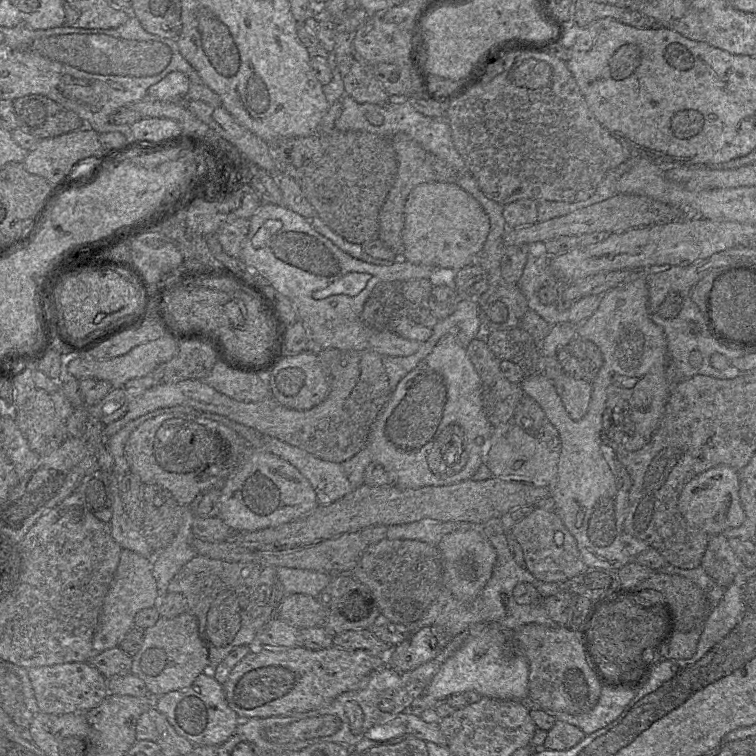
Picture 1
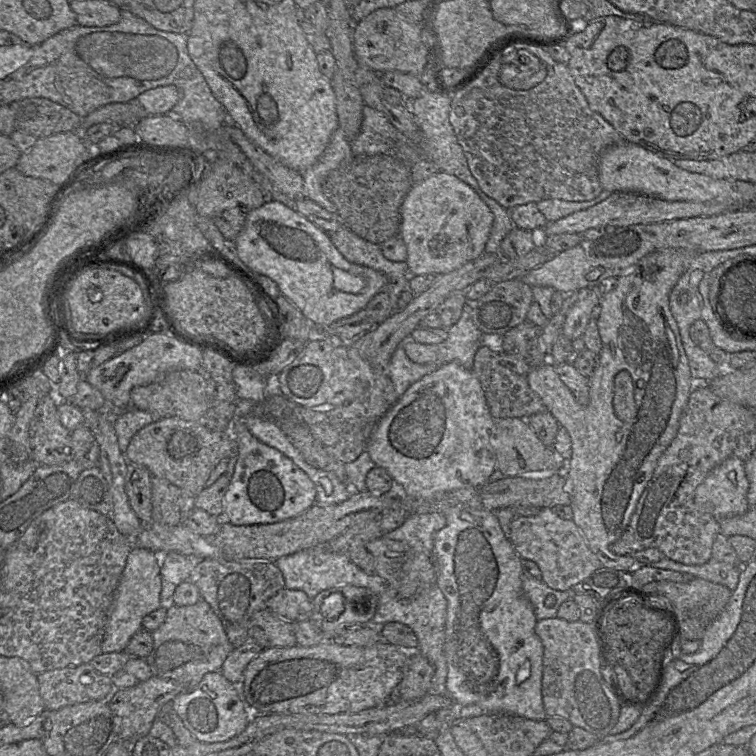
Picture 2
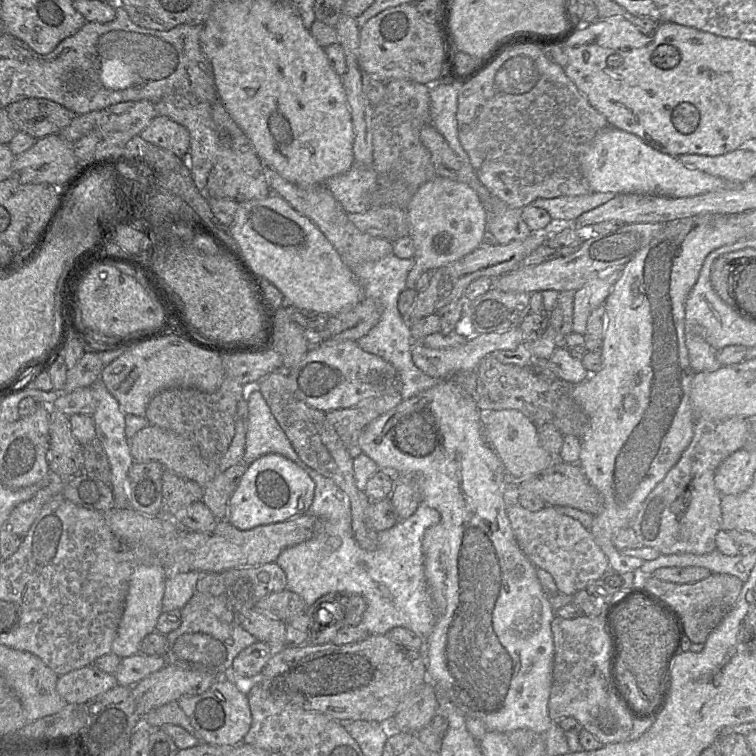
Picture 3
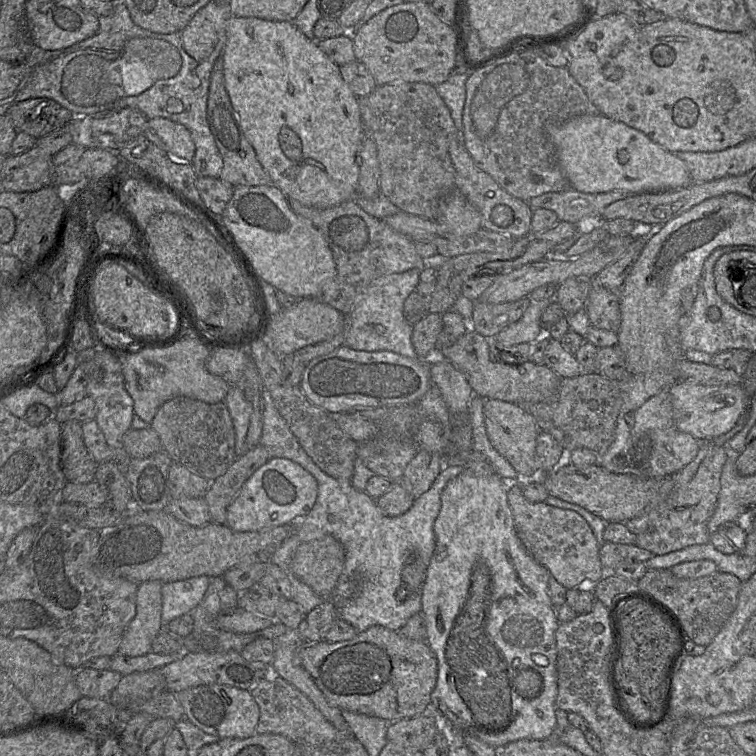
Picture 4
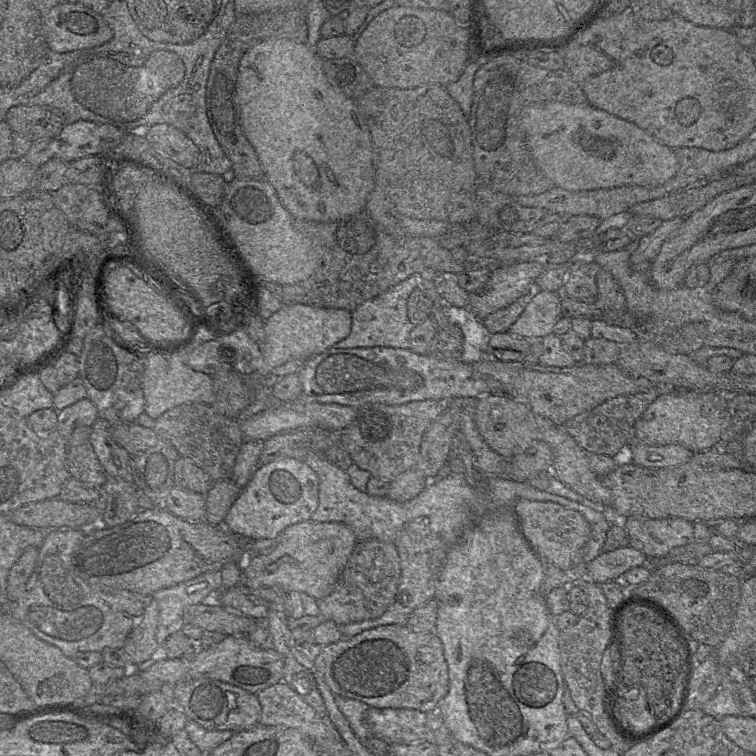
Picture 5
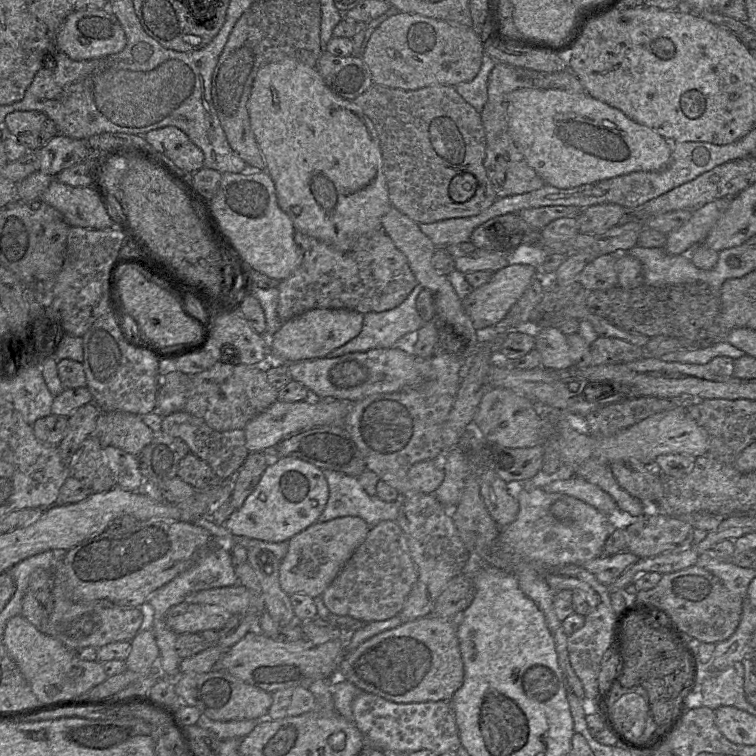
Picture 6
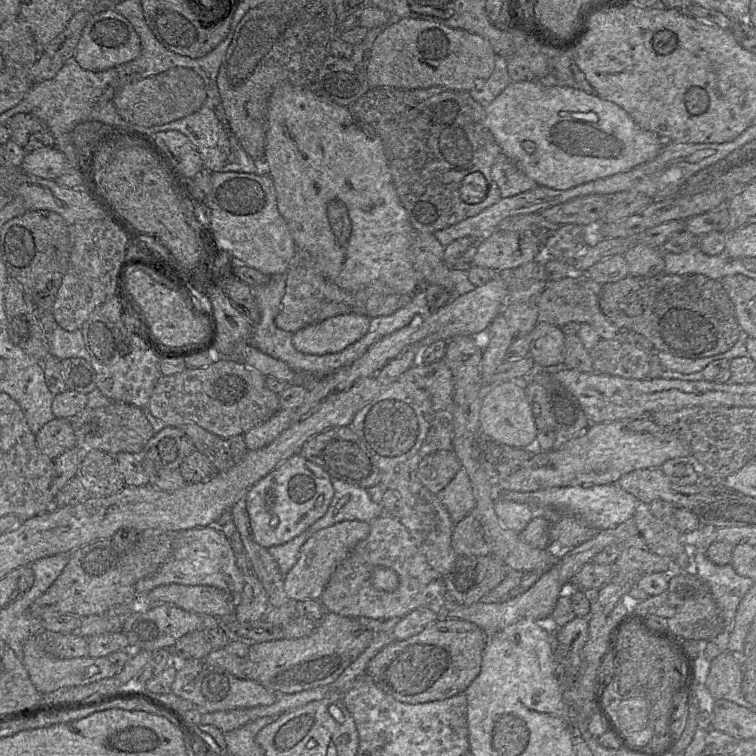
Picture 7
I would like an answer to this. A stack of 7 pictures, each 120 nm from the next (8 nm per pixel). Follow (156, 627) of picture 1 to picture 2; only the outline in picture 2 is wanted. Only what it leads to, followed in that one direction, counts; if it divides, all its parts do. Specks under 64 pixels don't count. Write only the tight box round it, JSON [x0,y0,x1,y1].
[145,600,234,690]

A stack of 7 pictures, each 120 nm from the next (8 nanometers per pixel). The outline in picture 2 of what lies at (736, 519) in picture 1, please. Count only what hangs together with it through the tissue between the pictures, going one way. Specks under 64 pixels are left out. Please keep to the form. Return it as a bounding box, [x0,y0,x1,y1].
[695,456,749,519]

